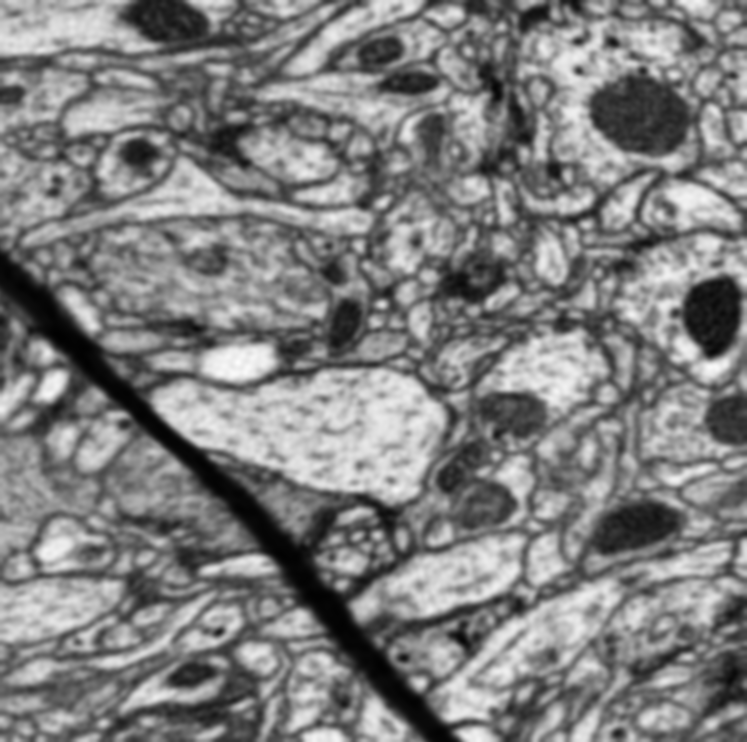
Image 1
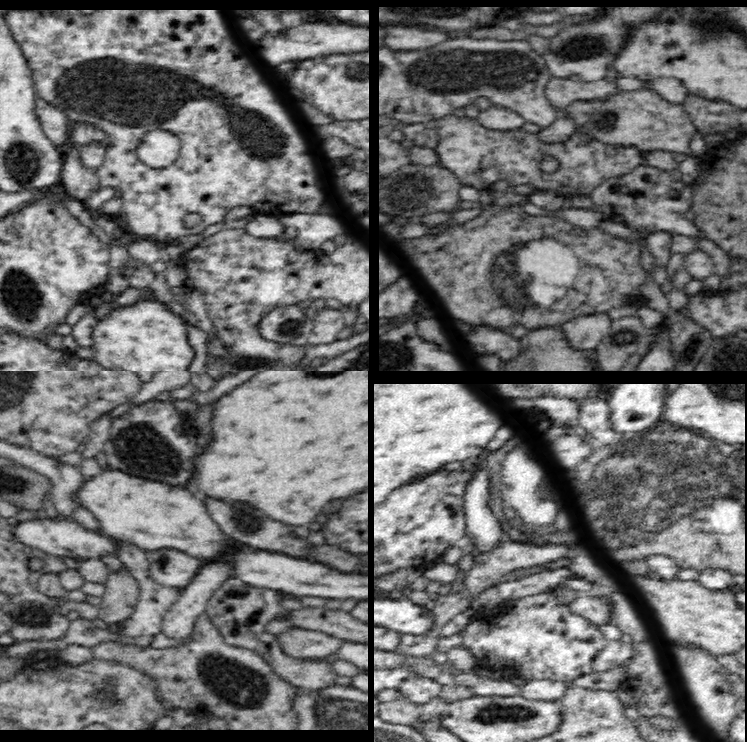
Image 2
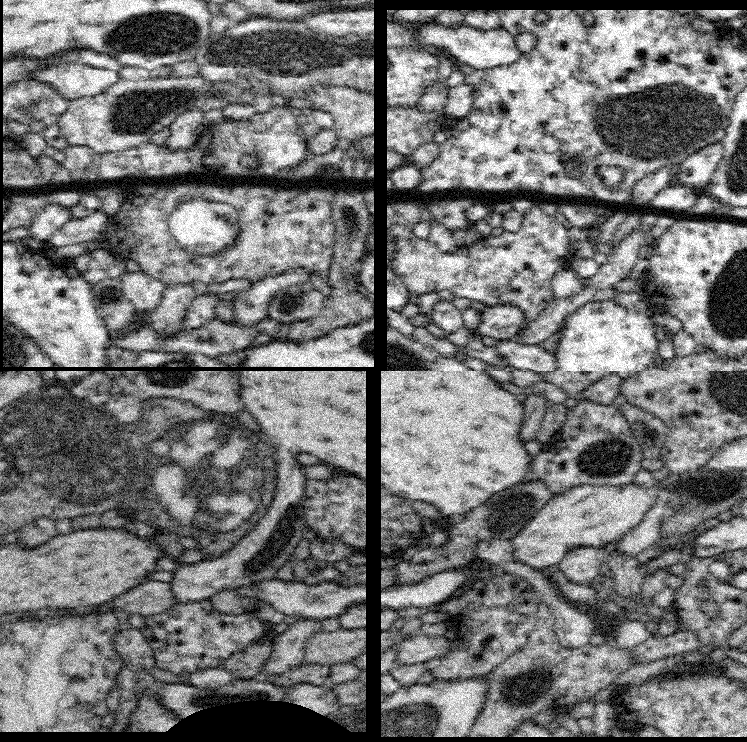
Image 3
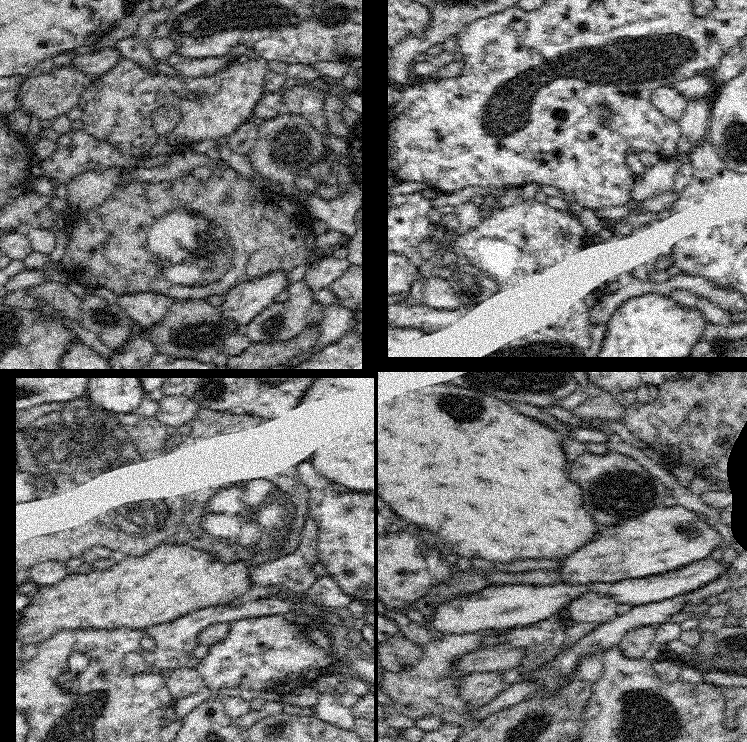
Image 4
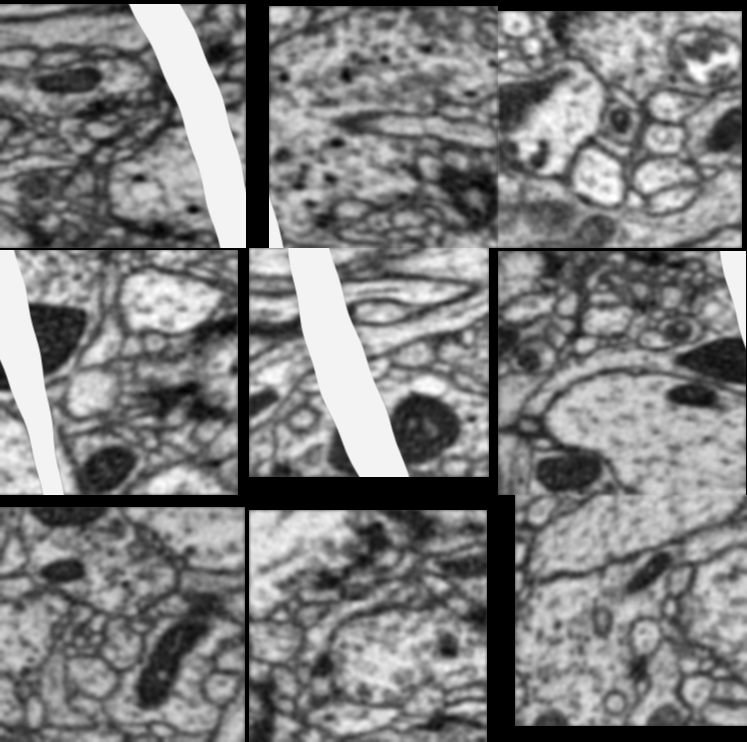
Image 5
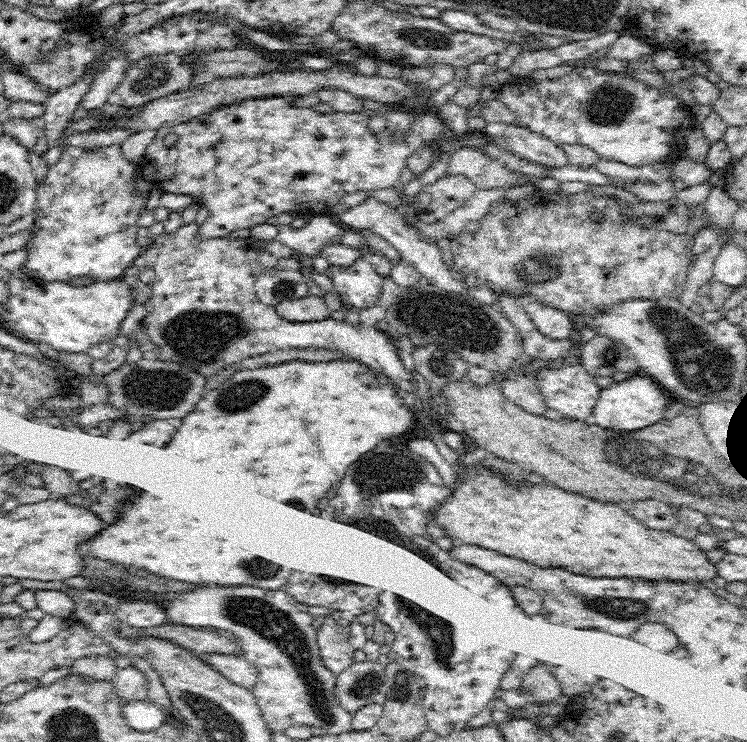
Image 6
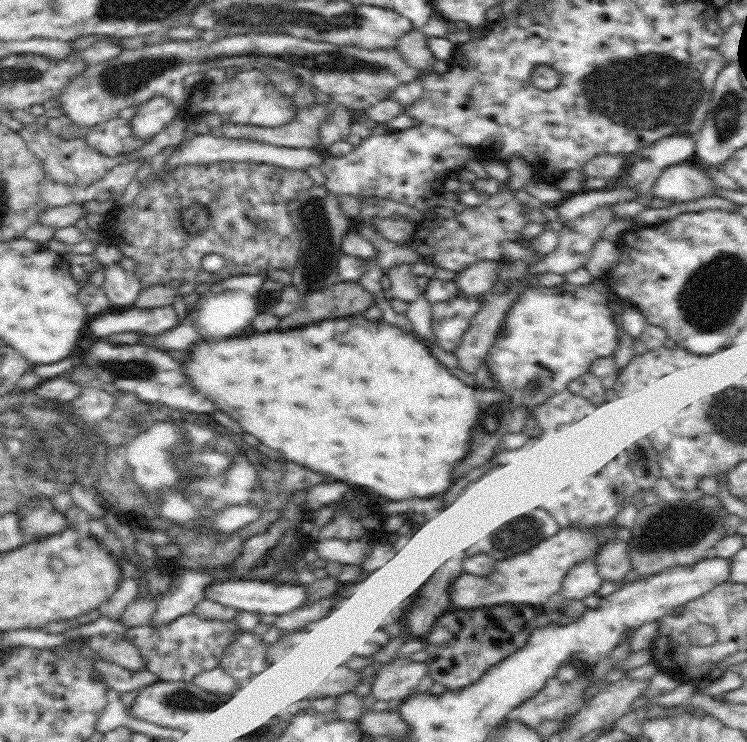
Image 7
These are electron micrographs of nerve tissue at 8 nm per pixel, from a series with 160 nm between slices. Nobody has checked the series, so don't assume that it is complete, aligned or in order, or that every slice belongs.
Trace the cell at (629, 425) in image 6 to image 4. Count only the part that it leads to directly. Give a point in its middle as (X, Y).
(114, 387)

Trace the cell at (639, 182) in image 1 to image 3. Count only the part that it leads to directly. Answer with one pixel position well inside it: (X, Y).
(697, 170)

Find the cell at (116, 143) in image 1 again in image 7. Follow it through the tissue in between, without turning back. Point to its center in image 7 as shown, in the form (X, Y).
(150, 118)

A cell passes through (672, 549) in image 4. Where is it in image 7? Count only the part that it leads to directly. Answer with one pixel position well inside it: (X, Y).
(532, 578)

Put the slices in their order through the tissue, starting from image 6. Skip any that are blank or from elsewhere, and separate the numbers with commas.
6, 5, 4, 2, 3, 7, 1

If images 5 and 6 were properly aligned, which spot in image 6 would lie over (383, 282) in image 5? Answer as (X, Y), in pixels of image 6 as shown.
(147, 584)

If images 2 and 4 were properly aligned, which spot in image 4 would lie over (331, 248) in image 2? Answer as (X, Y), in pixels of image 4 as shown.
(438, 214)

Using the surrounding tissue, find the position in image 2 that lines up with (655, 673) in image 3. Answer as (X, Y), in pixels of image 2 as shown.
(98, 668)

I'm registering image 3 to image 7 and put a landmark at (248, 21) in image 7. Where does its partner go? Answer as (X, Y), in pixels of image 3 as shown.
(271, 57)

